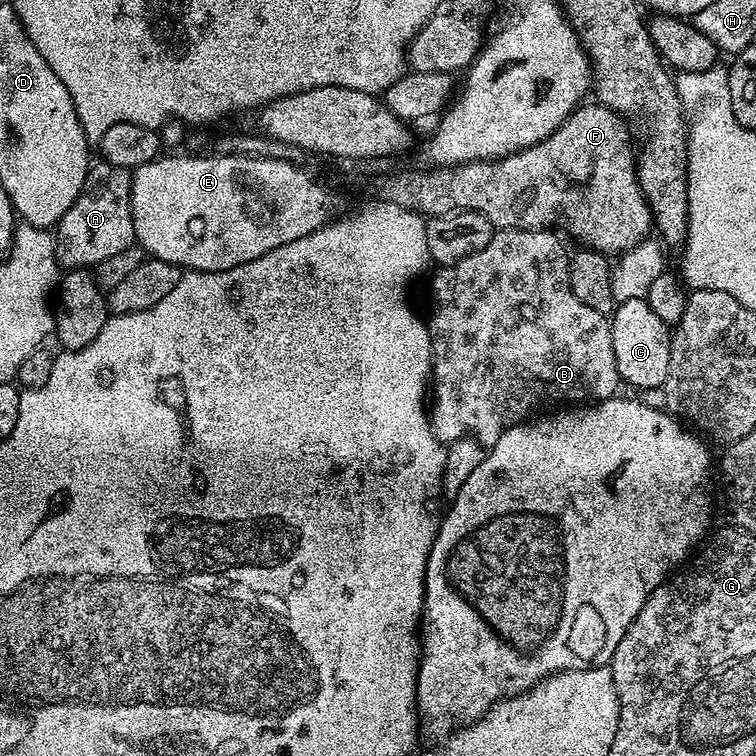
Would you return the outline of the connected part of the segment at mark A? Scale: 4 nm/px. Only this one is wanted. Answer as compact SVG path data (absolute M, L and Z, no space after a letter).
M97 159L86 174L86 182L70 210L62 216L54 229L56 241L56 261L61 269L91 269L97 264L106 262L106 258L120 253L136 244L136 231L132 217L132 172L122 166L110 166L110 162Z

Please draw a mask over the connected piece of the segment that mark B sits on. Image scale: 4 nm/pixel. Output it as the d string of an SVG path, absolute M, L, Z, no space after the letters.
M539 228L496 230L482 250L462 258L462 262L435 269L432 317L427 317L426 327L432 340L431 379L444 374L444 380L430 388L430 419L441 444L447 446L470 436L491 446L506 430L543 413L544 406L611 400L621 391L609 317L586 306L574 294L568 273L570 252L554 233Z

